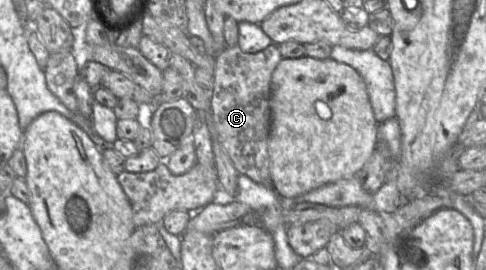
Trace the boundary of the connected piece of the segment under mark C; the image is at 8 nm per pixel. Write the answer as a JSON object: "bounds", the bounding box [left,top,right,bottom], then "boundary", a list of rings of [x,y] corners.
{"bounds":[211,43,282,188],"boundary":[[[272,43],[256,53],[245,53],[238,45],[225,47],[215,57],[211,113],[219,141],[238,174],[267,188],[272,187],[268,137],[270,133],[270,95],[272,74],[282,59],[279,44]]]}

